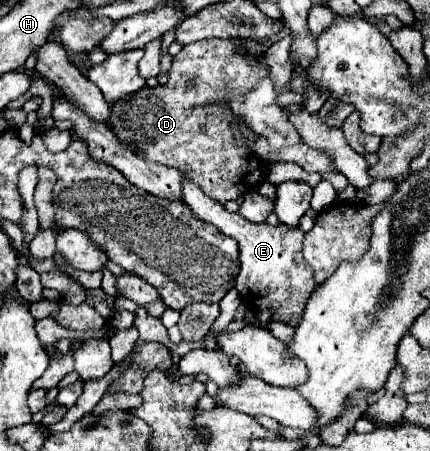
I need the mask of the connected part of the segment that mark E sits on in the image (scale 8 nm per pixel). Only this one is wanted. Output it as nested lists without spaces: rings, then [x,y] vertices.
[[[184,177],[184,201],[194,211],[194,215],[202,221],[218,227],[220,233],[232,237],[240,245],[240,273],[236,277],[236,289],[244,299],[244,305],[250,311],[272,309],[270,321],[282,321],[292,327],[300,323],[304,305],[312,295],[316,281],[312,267],[302,257],[302,231],[300,227],[286,225],[268,225],[268,223],[250,223],[238,213],[228,213],[218,201],[208,199],[198,185],[194,185],[188,177]]]

